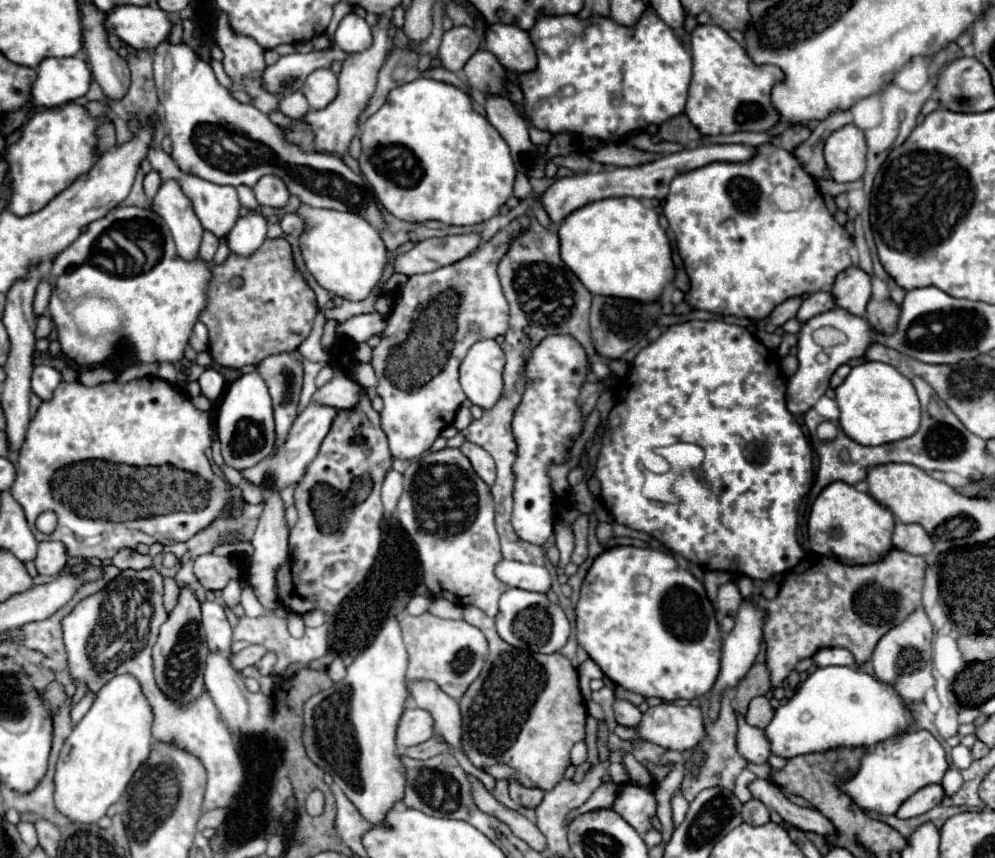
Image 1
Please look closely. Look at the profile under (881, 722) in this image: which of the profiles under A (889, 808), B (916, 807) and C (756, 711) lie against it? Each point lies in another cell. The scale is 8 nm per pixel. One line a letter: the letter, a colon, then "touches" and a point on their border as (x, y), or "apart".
A: touches (890, 739)
B: apart
C: touches (770, 720)

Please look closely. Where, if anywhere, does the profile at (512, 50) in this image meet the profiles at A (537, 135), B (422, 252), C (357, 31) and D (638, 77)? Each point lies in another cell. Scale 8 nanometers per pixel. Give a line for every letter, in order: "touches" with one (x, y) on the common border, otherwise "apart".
A: apart
B: apart
C: apart
D: touches (536, 56)

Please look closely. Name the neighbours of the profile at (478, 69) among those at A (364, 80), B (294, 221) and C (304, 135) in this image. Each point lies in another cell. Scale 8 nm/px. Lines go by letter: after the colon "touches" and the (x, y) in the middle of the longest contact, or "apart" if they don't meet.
A: apart
B: apart
C: apart

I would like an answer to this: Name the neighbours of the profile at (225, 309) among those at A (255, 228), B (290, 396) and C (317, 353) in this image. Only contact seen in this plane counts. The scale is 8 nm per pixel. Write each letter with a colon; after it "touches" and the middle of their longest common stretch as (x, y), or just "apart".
A: touches (249, 255)
B: touches (276, 354)
C: touches (311, 329)

